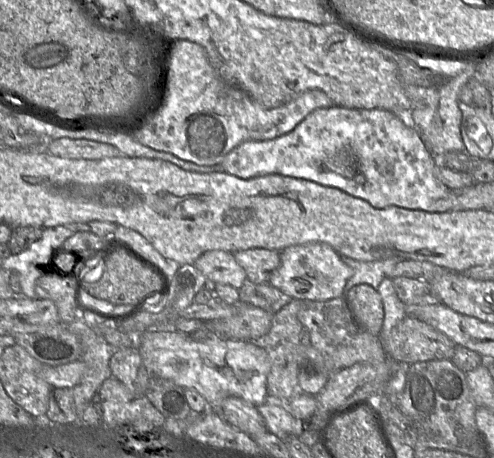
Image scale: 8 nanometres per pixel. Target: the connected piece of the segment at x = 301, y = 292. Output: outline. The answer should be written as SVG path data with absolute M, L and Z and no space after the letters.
M323 242L287 247L280 252L280 264L271 274L268 283L292 299L326 301L341 297L346 281L353 274L342 256Z

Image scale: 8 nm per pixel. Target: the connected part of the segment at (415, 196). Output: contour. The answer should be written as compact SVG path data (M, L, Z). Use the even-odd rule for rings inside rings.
M341 106L311 112L291 132L265 141L245 141L221 162L224 172L242 179L278 174L337 188L365 200L374 208L397 206L411 210L447 212L454 208L454 192L435 176L436 164L416 129L383 109L353 109Z

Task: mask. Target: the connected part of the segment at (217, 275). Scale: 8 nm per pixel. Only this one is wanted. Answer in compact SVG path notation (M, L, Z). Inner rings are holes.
M206 251L194 262L194 266L214 283L239 289L247 280L245 270L237 263L232 252Z

